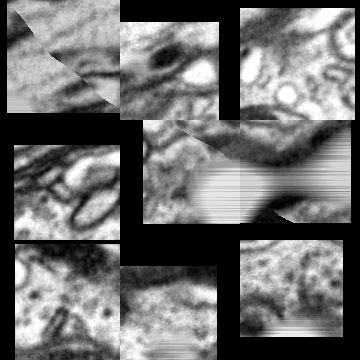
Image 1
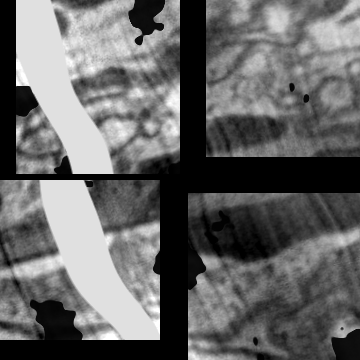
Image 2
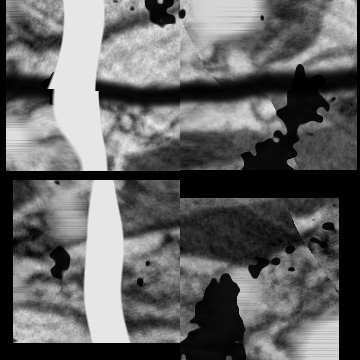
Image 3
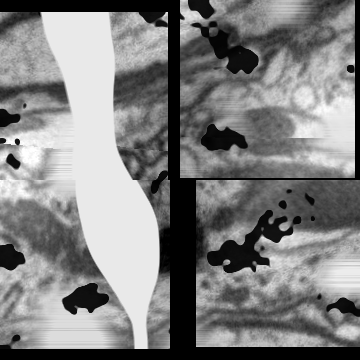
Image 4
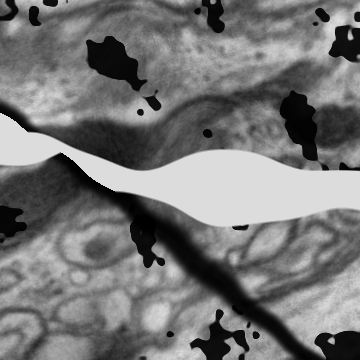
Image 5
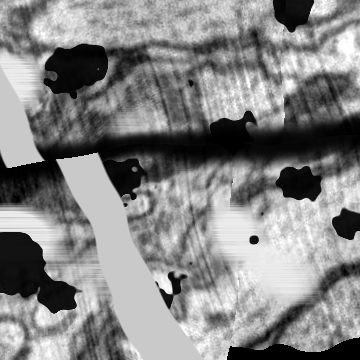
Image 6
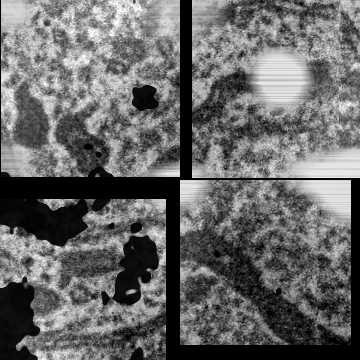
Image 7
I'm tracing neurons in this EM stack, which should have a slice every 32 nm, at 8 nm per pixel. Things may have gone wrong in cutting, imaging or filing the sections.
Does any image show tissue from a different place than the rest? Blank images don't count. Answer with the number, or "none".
7

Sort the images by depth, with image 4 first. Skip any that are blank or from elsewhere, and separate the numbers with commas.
4, 1, 5, 6, 3, 2

